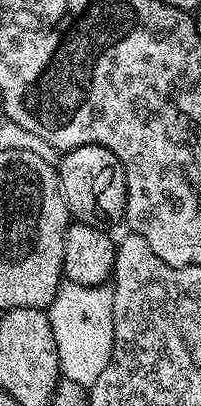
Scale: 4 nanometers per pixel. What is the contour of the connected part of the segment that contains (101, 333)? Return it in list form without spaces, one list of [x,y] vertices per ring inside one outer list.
[[[63,282],[48,308],[52,333],[56,337],[58,366],[67,379],[89,389],[104,373],[112,357],[114,326],[112,325],[112,301],[114,292],[109,286],[89,287]]]

